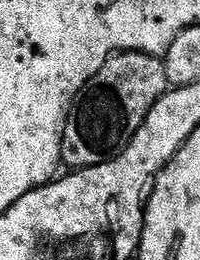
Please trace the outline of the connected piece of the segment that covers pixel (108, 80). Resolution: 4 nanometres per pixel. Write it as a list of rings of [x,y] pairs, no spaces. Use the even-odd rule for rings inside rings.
[[[131,50],[116,54],[107,60],[104,68],[100,68],[80,102],[84,141],[102,150],[110,150],[106,152],[117,152],[134,139],[148,112],[152,112],[154,105],[172,86],[171,71],[157,56],[154,52]]]

